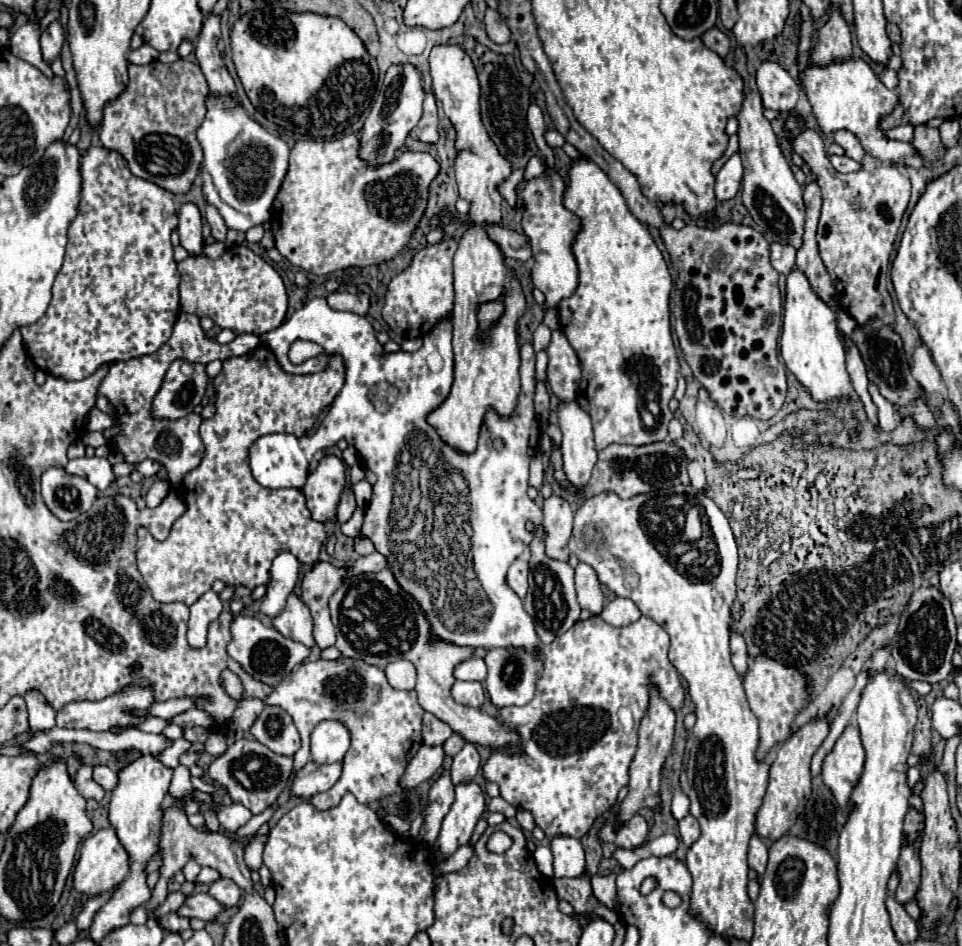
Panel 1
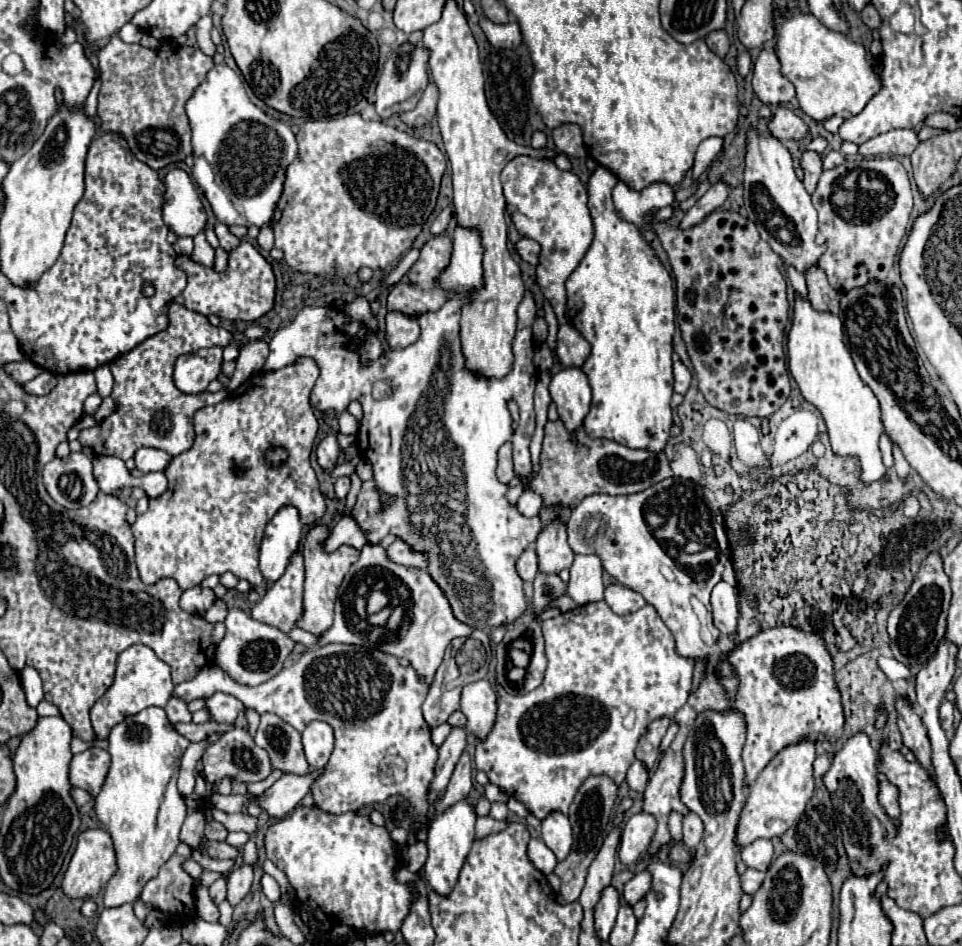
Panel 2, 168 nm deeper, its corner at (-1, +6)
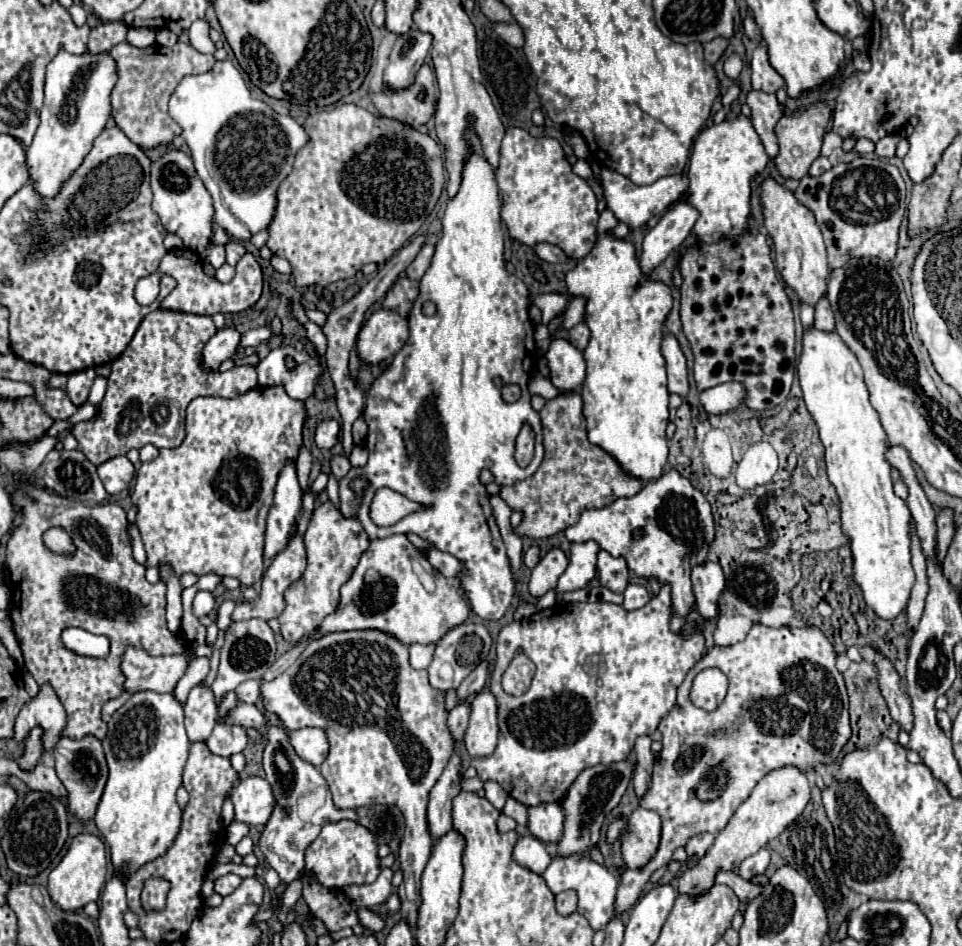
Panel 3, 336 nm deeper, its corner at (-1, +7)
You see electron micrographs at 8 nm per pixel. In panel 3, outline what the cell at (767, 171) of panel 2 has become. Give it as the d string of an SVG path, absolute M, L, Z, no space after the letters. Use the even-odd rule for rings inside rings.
M772 176L764 178L760 184L760 206L762 206L764 226L774 242L778 272L802 302L808 302L814 306L818 298L826 292L826 280L830 272L828 272L822 232L816 226L816 218L812 210L808 210L806 206L800 206L800 202L796 202L794 192L788 190Z

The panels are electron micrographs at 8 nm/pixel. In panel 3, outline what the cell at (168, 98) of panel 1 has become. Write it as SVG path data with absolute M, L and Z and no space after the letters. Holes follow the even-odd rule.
M178 40L172 48L164 48L160 44L136 48L130 42L122 42L112 46L108 56L116 62L118 74L118 82L112 90L112 118L116 120L116 126L120 126L120 130L142 150L172 146L174 138L180 136L180 126L176 126L168 114L168 98L180 84L180 78L208 72L216 64L216 58L194 50L184 40Z

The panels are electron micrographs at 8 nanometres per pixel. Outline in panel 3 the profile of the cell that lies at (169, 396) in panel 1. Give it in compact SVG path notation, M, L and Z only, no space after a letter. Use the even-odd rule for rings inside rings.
M234 328L218 330L216 336L212 336L202 350L204 370L208 372L218 370L218 366L234 354L234 350L238 348L238 342L240 342L240 334Z

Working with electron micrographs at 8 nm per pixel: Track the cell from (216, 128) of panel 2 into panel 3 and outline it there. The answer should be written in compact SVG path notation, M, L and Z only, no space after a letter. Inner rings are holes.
M230 60L216 62L206 74L184 76L170 98L170 116L182 128L182 138L190 148L198 178L214 200L214 220L236 240L248 240L262 228L268 228L276 212L276 190L292 170L296 152L306 144L304 128L290 116L272 112L268 104L250 96L250 90Z

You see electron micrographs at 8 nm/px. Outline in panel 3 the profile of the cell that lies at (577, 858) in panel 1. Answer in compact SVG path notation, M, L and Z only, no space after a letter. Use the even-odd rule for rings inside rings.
M560 804L528 808L528 828L542 842L558 842L564 834L564 812Z

